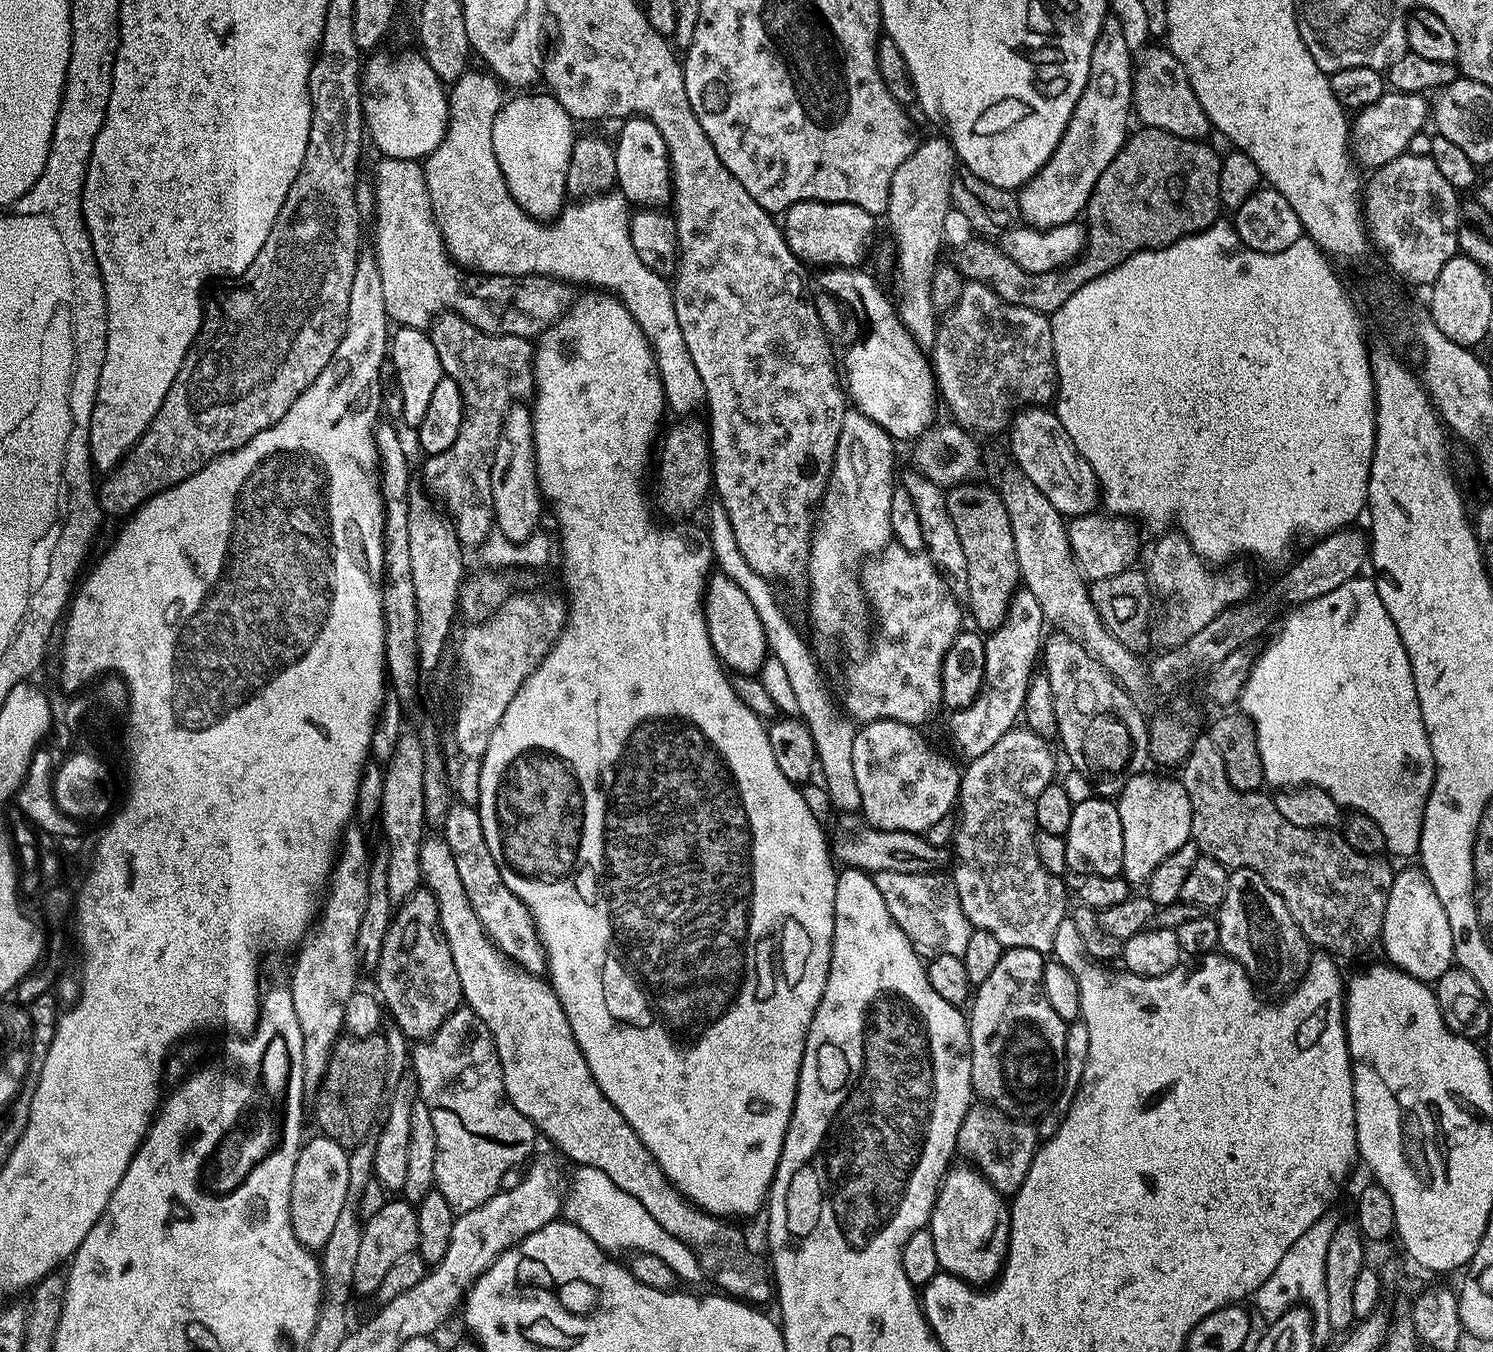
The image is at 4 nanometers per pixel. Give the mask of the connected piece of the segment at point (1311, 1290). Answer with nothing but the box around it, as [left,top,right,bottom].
[1254,1214,1337,1322]

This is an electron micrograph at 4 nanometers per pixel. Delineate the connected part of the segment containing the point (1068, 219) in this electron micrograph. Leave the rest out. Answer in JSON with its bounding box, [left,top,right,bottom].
[1019,15,1134,229]

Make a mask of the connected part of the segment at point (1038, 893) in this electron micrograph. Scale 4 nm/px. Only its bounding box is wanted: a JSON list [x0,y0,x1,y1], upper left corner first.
[950,726,1068,954]

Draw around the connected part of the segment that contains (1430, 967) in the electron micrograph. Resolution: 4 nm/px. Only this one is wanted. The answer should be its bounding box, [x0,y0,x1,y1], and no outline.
[1379,866,1453,982]

